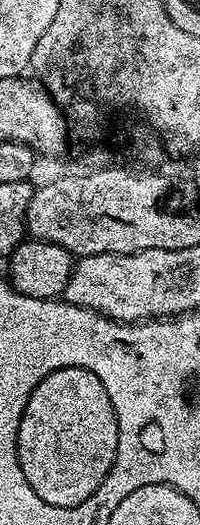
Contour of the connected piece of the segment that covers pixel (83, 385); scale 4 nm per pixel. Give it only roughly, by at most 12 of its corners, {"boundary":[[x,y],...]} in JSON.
{"boundary":[[78,366],[44,377],[16,446],[42,501],[74,508],[115,463],[117,417]]}

